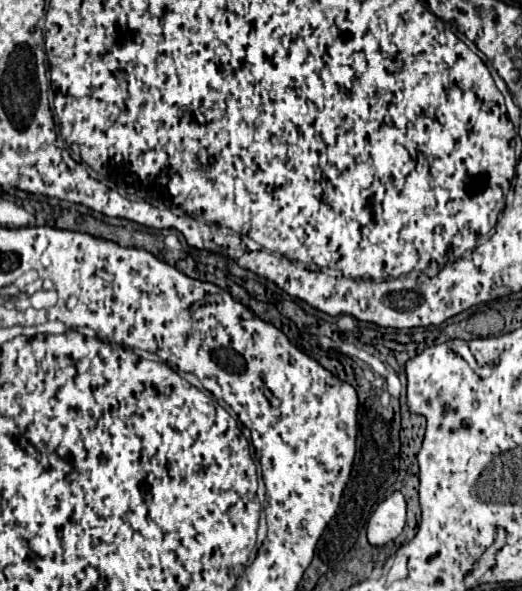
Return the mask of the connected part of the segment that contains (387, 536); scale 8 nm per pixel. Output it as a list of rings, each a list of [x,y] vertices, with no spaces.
[[[393,492],[385,498],[367,524],[367,538],[373,546],[383,546],[395,540],[405,526],[405,498],[401,492]]]

